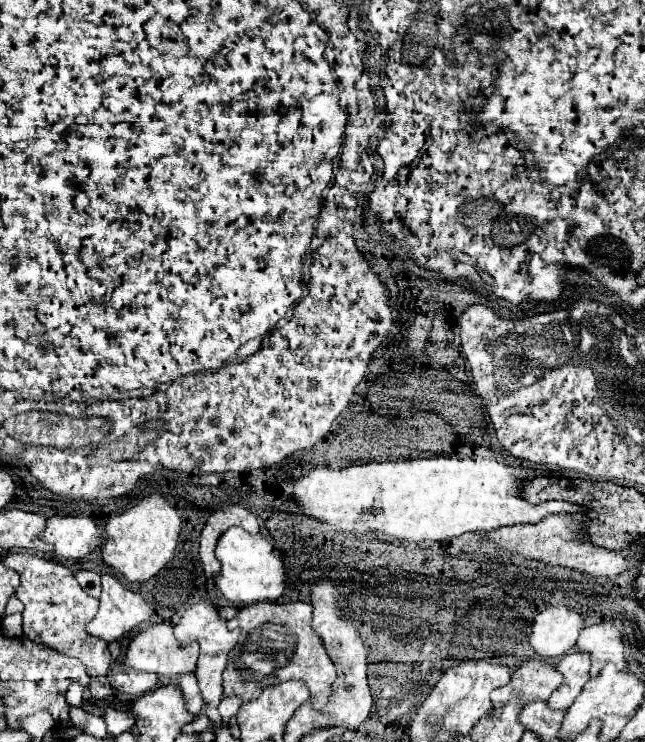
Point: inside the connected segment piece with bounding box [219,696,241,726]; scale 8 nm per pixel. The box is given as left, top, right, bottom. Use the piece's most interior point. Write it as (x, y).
(228, 707)

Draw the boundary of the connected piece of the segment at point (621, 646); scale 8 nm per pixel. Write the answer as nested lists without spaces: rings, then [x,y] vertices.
[[[613,622],[583,628],[577,638],[577,648],[579,652],[589,652],[591,656],[591,678],[595,678],[607,662],[613,662],[619,672],[627,670],[627,662],[623,656],[627,644],[623,642],[621,632],[613,626]]]

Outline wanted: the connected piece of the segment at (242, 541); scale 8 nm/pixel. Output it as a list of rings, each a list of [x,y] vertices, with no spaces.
[[[229,528],[217,542],[215,556],[221,562],[221,572],[215,586],[233,604],[251,604],[263,600],[279,600],[285,590],[285,568],[281,554],[261,534],[249,534],[243,528]]]

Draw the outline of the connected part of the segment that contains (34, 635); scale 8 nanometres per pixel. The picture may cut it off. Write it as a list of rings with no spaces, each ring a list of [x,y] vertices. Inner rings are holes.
[[[15,552],[3,558],[3,564],[7,568],[15,570],[21,576],[21,586],[17,590],[17,598],[25,604],[23,610],[23,636],[27,640],[33,640],[37,644],[49,646],[59,654],[73,656],[81,660],[87,668],[87,674],[91,676],[89,692],[93,700],[107,700],[114,695],[109,685],[107,670],[111,666],[111,654],[105,640],[99,640],[91,636],[85,626],[93,620],[97,614],[99,602],[97,598],[91,598],[85,594],[85,590],[75,580],[73,572],[69,568],[61,568],[61,564],[43,560],[31,552]],[[93,676],[99,676],[93,678]]]

